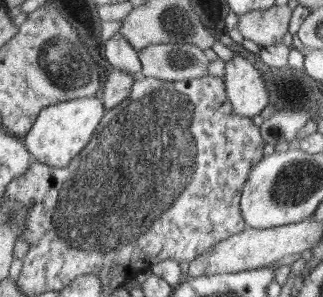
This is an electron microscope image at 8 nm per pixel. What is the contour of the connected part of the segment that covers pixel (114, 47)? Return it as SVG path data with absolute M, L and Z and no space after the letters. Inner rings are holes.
M119 31L106 41L105 58L115 69L128 72L137 79L145 77L138 51L128 43L125 37L119 36Z

